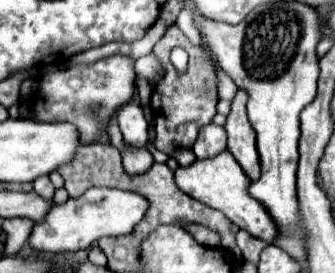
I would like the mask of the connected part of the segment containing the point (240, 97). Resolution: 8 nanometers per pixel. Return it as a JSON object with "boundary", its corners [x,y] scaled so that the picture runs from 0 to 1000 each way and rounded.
{"boundary":[[[713,326],[701,370],[690,377],[690,414],[672,451],[678,480],[678,546],[696,560],[725,634],[749,656],[773,656],[773,568],[761,546],[761,480],[737,436],[737,333]]]}

